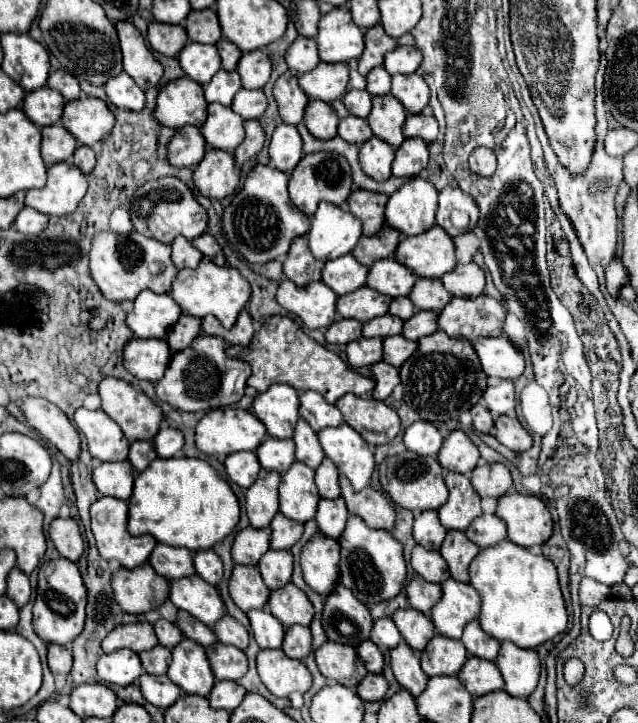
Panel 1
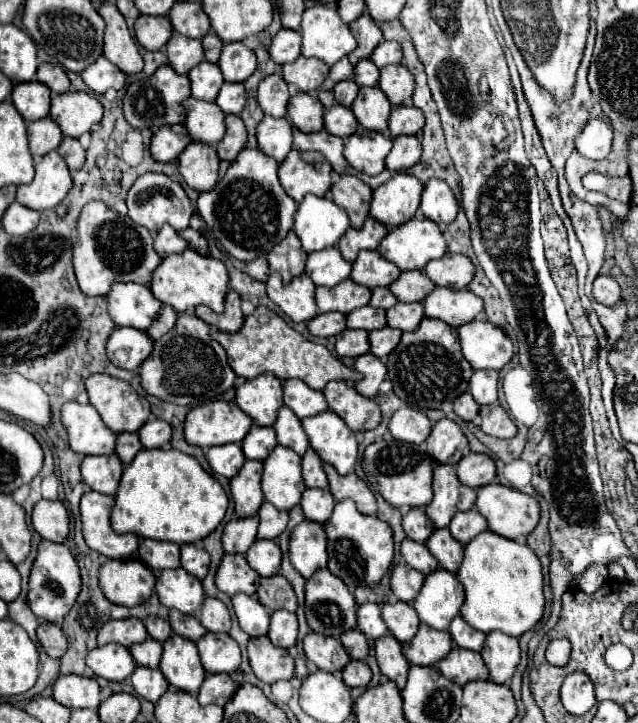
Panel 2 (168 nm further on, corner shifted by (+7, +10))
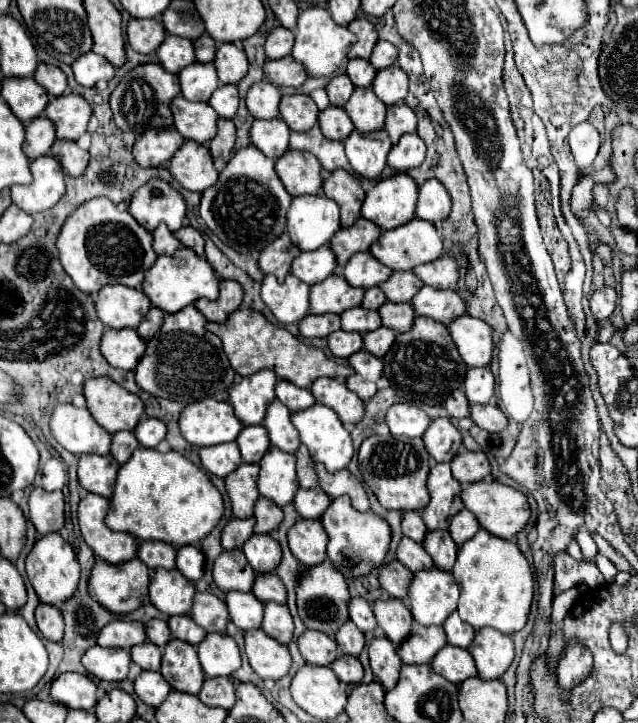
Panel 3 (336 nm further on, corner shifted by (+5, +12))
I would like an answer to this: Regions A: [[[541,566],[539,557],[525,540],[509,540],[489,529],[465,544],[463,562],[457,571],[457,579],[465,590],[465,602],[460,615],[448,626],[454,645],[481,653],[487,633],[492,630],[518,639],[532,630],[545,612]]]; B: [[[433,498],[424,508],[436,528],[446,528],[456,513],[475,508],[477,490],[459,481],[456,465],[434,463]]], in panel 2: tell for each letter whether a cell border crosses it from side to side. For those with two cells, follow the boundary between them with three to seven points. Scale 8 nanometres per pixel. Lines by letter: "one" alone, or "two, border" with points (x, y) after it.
A: two, border (460, 614), (469, 624), (486, 634)
B: one

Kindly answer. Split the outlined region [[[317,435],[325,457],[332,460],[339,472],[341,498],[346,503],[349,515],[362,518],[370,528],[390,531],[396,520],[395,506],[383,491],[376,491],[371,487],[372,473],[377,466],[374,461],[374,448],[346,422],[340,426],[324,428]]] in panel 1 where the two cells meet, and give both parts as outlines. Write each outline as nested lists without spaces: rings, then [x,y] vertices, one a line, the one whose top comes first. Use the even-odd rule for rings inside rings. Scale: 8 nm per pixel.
[[[346,422],[340,426],[322,429],[317,433],[325,457],[332,460],[339,475],[346,476],[354,491],[371,485],[371,477],[377,466],[374,448],[359,436]]]
[[[339,475],[338,482],[349,515],[362,518],[370,528],[390,531],[394,527],[395,506],[383,491],[376,491],[371,485],[354,491],[344,475]]]

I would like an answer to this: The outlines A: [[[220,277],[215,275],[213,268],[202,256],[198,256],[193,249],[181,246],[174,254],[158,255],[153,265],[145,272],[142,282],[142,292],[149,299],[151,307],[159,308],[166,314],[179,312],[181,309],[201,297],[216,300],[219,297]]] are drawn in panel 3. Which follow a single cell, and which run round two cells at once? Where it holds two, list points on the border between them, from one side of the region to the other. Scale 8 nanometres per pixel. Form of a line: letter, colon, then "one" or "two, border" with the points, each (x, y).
A: one

